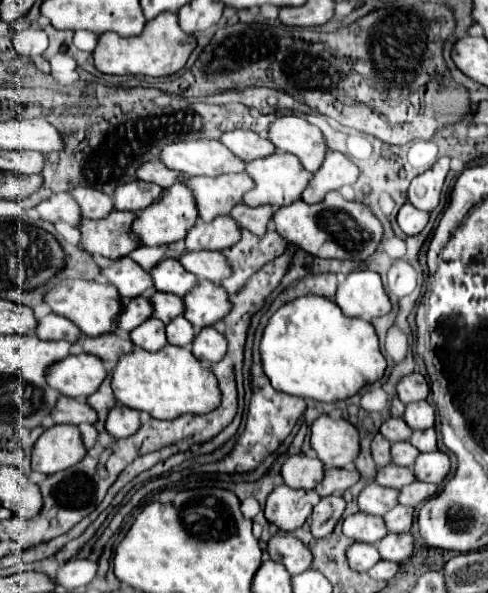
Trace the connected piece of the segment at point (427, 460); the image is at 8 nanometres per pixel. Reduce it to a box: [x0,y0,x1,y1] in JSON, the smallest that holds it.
[413,451,451,483]

